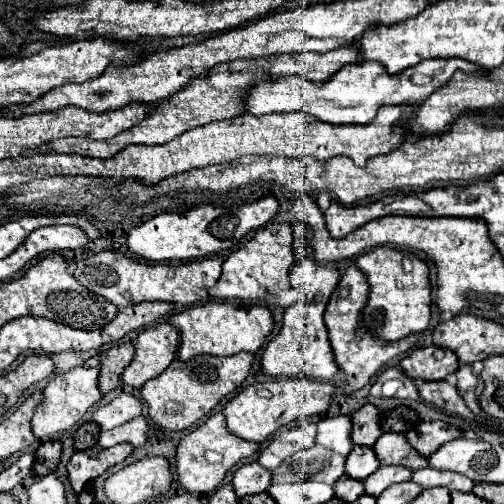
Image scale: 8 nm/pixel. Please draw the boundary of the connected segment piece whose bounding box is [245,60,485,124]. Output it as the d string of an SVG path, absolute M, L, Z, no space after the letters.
M367 60L365 64L343 66L331 76L331 80L323 84L311 84L301 76L287 76L287 80L267 80L263 84L255 84L247 96L245 110L251 114L303 110L313 114L317 120L331 124L369 124L377 110L385 104L423 104L435 90L445 86L457 70L465 74L485 72L467 60L423 60L399 74L389 74L381 62Z

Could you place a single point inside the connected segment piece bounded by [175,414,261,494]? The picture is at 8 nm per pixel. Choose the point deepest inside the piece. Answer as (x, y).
(203, 457)

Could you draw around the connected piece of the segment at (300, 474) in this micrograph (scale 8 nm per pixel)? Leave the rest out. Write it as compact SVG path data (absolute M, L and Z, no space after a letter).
M315 444L311 450L297 452L295 456L287 458L279 468L275 468L271 472L273 484L303 480L335 484L345 474L345 460L345 456L331 452L321 444Z

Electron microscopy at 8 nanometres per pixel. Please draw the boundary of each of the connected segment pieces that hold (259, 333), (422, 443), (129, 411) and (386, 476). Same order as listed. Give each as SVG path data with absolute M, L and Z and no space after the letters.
M207 302L173 314L169 318L169 324L179 328L181 332L181 346L177 358L185 362L201 354L231 356L237 352L257 352L265 342L267 334L273 330L273 314L267 306L259 304L239 308L229 302Z
M421 422L419 428L411 428L409 432L405 432L405 436L419 454L429 456L445 442L459 438L461 432L457 426L451 426L447 422Z
M121 394L117 396L113 402L109 402L107 406L99 408L93 414L93 420L103 428L103 430L111 430L115 426L125 424L127 420L133 420L135 416L141 414L141 400L135 398L133 394Z
M381 466L377 472L373 472L365 480L365 494L369 496L379 496L385 488L397 482L411 480L411 470L407 466Z

